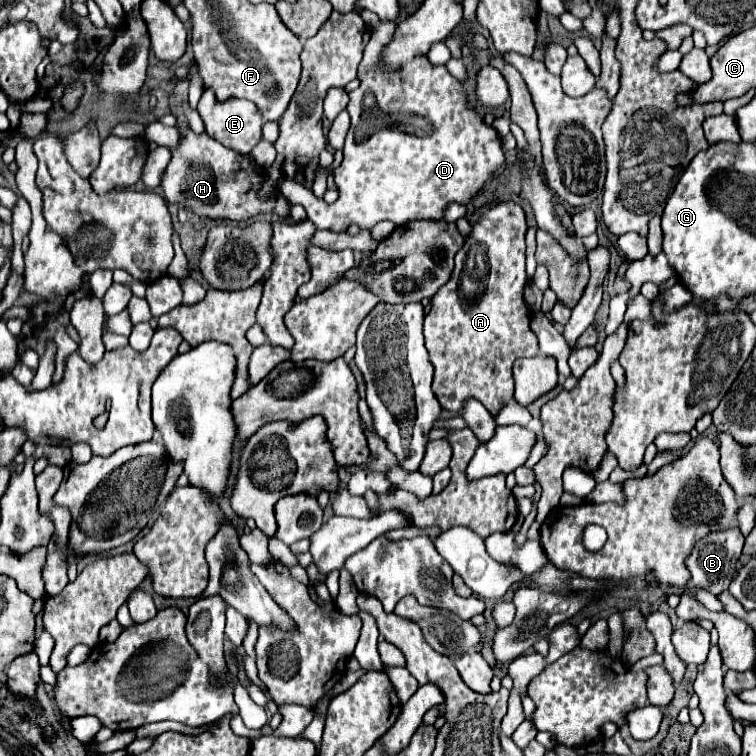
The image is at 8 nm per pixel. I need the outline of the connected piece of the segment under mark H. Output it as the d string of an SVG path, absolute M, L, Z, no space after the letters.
M181 130L179 148L173 150L173 158L163 174L161 188L165 200L183 204L197 216L207 218L229 218L229 220L245 220L259 212L273 212L277 216L287 216L289 202L277 192L267 202L257 198L257 184L251 180L241 180L241 154L223 148L217 140L209 138L207 134L193 134L193 130Z

